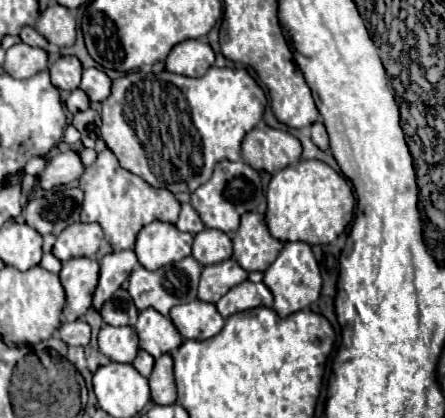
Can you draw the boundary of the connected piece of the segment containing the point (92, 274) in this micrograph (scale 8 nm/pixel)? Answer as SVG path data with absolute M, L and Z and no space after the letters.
M81 256L75 260L67 260L67 264L63 264L59 278L67 294L63 314L69 322L81 318L89 310L93 292L97 288L97 276L99 276L97 260Z

